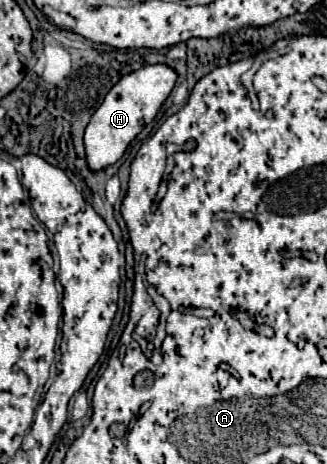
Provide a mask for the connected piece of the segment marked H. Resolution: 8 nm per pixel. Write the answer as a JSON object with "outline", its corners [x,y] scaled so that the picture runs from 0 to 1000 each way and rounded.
{"outline":[[[443,140],[370,166],[370,175],[321,205],[321,218],[284,244],[260,278],[260,334],[278,369],[297,373],[358,351],[376,338],[394,308],[431,287],[431,278],[450,265],[474,256],[498,218],[517,209],[535,175],[541,175],[541,157],[511,140]]]}

